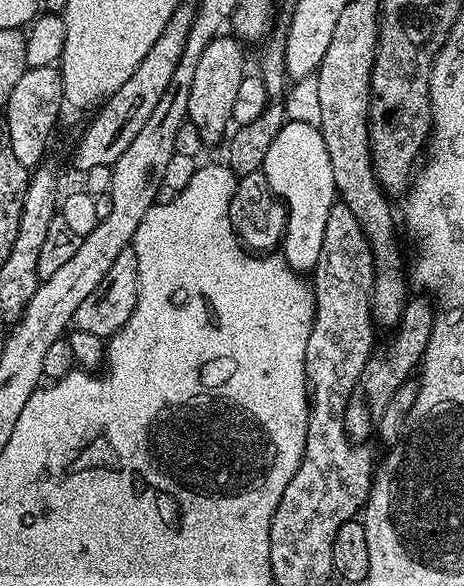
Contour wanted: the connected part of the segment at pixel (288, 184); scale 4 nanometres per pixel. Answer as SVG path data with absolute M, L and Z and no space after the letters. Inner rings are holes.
M302 121L285 122L284 128L280 130L278 137L274 137L274 142L266 152L262 170L273 196L288 206L288 224L285 222L282 227L282 258L297 273L311 272L322 253L322 233L326 233L326 217L330 217L330 209L338 199L334 169L330 169L330 153L326 153L326 141L319 127L303 124Z

